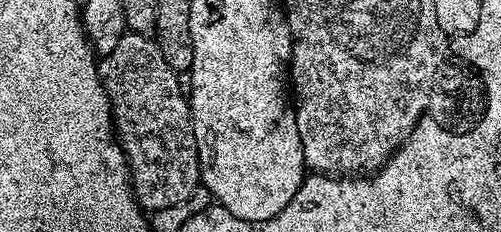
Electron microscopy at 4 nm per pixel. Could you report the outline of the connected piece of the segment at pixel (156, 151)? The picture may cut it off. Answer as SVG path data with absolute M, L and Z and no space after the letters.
M126 31L123 38L119 38L115 50L111 50L111 54L100 57L97 65L101 81L105 87L105 93L109 99L109 105L113 111L113 130L117 137L117 142L125 152L125 162L129 165L129 174L133 186L133 194L137 198L138 204L142 209L148 210L150 213L155 213L169 206L179 206L180 203L187 202L192 198L192 192L201 184L201 163L197 157L197 147L195 146L195 130L193 129L193 111L189 108L186 89L179 81L178 73L173 71L171 66L167 66L167 58L163 58L163 54L159 50L156 39L148 36L140 36L131 31Z

